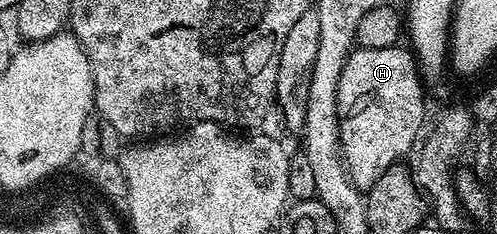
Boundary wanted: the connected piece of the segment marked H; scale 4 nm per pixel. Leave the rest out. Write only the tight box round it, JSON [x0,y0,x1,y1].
[338,44,426,189]

